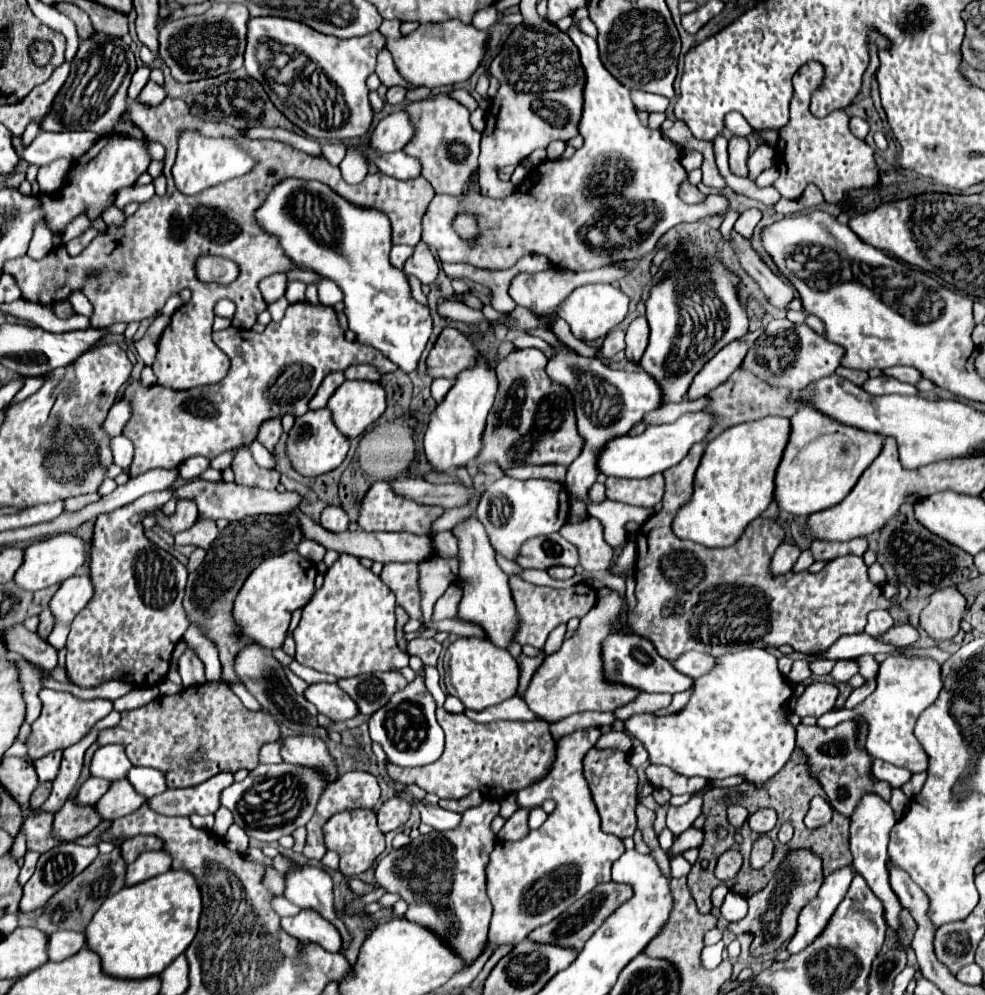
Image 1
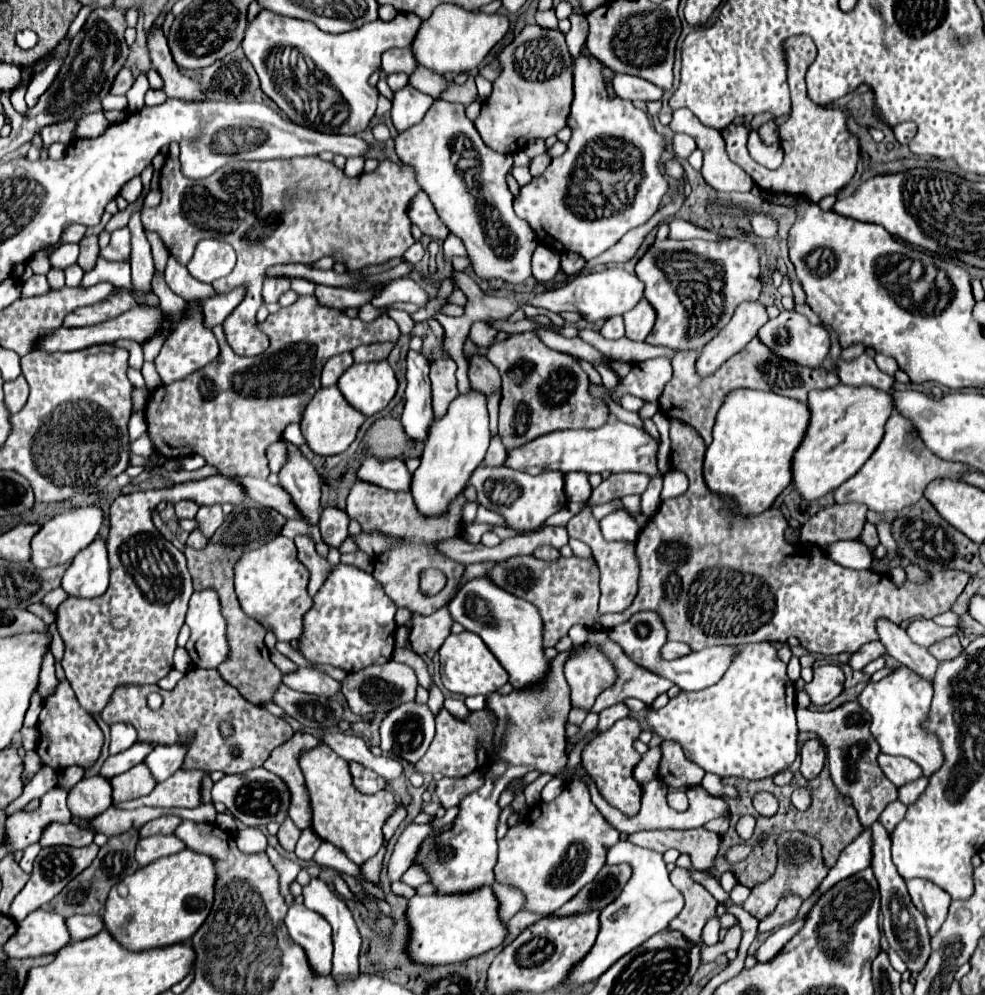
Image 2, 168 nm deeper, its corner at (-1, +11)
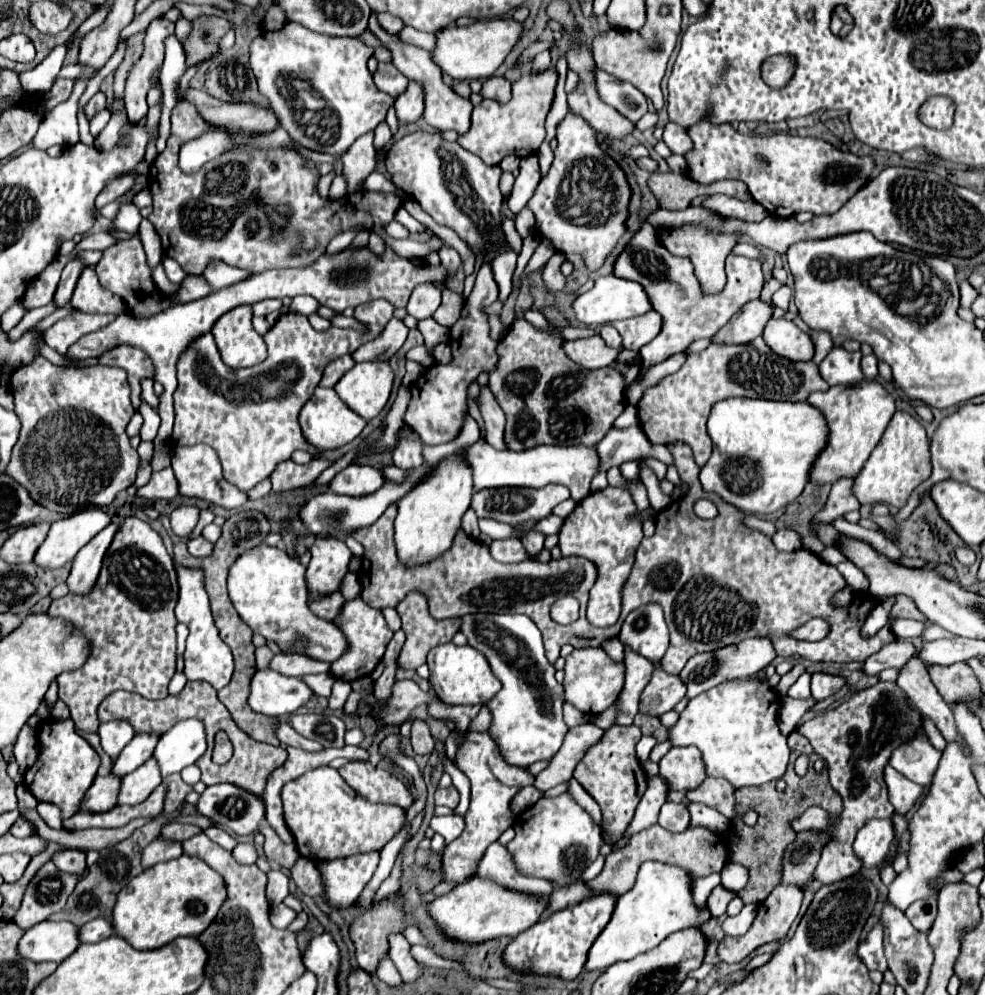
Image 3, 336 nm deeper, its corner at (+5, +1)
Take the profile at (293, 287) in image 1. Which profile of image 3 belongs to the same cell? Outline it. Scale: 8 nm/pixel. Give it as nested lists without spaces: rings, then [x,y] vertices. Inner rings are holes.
[[[351,230],[351,232],[337,234],[337,236],[335,236],[335,238],[329,242],[329,246],[327,246],[327,252],[331,252],[331,254],[343,252],[343,250],[349,246],[349,242],[355,238],[355,234],[357,234],[357,230]]]

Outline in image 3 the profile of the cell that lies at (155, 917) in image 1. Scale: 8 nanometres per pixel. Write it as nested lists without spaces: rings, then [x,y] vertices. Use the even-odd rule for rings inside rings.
[[[179,856],[169,862],[161,862],[153,868],[143,870],[139,876],[135,876],[119,894],[113,908],[113,930],[119,938],[129,942],[135,950],[157,950],[161,946],[167,946],[175,938],[181,936],[199,936],[217,916],[217,910],[221,902],[225,900],[225,880],[207,866],[197,856]]]

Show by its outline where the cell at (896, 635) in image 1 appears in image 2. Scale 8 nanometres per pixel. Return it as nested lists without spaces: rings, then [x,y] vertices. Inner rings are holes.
[[[915,620],[909,630],[907,630],[909,638],[919,644],[919,646],[925,646],[929,648],[931,644],[935,644],[937,640],[943,640],[947,636],[953,636],[953,634],[959,634],[959,628],[953,626],[953,628],[941,628],[937,626],[933,620]]]

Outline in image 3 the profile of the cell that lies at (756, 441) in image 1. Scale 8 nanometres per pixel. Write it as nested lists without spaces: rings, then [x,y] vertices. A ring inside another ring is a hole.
[[[727,398],[713,406],[707,432],[713,440],[713,454],[701,468],[703,490],[719,494],[725,502],[737,506],[745,514],[759,516],[787,506],[803,492],[807,484],[807,472],[827,442],[825,418],[807,402]]]

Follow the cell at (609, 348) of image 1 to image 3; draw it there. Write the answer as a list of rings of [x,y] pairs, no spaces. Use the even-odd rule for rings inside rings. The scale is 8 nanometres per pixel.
[[[601,326],[599,334],[601,334],[601,338],[605,340],[607,346],[611,346],[611,348],[621,348],[621,336],[619,336],[619,332],[617,332],[613,326]]]

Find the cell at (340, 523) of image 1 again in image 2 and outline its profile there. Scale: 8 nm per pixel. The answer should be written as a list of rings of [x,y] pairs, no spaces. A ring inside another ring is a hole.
[[[337,508],[323,510],[319,520],[319,532],[327,546],[339,548],[349,536],[347,526],[349,526],[349,516],[343,510],[337,510]]]

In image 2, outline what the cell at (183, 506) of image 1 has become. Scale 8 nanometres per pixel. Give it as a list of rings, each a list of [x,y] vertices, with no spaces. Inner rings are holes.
[[[181,500],[175,504],[175,512],[177,512],[177,518],[195,518],[199,506],[191,500]]]

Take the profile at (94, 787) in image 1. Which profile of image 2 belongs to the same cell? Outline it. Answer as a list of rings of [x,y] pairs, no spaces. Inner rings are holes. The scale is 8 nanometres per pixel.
[[[135,742],[131,748],[123,750],[121,754],[109,756],[107,762],[105,762],[103,768],[101,768],[101,776],[103,776],[103,778],[113,778],[113,776],[117,776],[117,774],[127,772],[127,770],[133,768],[135,764],[143,762],[143,760],[147,758],[147,754],[149,754],[153,748],[155,748],[153,744],[147,744],[147,742]]]

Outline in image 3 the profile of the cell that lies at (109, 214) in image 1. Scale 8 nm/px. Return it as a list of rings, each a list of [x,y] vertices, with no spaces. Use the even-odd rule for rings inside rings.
[[[127,174],[127,176],[121,176],[121,178],[113,180],[113,182],[97,196],[97,202],[95,202],[97,210],[101,210],[105,204],[113,202],[117,196],[121,196],[121,194],[123,194],[127,188],[131,188],[131,186],[133,186],[133,174]]]

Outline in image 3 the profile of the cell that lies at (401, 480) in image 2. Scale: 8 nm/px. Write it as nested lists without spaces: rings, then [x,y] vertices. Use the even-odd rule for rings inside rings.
[[[351,464],[329,482],[329,490],[345,496],[367,496],[377,492],[383,484],[385,476],[381,470],[367,464],[365,466]]]

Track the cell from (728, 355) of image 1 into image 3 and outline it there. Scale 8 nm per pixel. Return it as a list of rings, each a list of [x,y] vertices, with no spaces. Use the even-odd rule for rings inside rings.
[[[761,300],[747,302],[713,338],[711,344],[749,344],[763,334],[773,308]]]

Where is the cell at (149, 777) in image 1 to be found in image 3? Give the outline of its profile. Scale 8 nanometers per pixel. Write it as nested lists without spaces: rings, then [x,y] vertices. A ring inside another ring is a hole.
[[[183,720],[173,730],[165,732],[159,738],[159,744],[153,752],[153,758],[159,764],[161,776],[169,776],[175,772],[181,772],[185,766],[191,766],[197,762],[197,758],[203,756],[207,750],[205,744],[205,730],[199,720]]]

